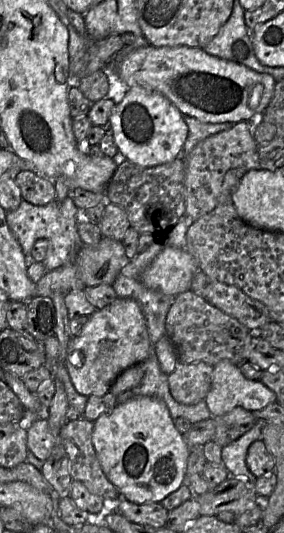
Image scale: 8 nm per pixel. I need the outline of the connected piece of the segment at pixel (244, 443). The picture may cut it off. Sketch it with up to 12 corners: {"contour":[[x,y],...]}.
{"contour":[[256,423],[234,442],[222,447],[230,477],[254,482],[246,464],[249,446],[261,438],[263,423]]}

